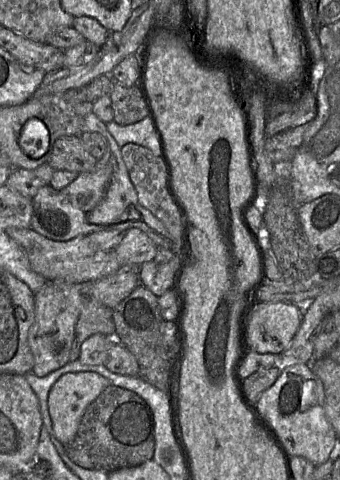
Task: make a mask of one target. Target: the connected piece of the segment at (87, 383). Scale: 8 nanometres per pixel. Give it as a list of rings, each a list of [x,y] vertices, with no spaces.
[[[95,372],[66,373],[52,385],[47,405],[53,434],[61,444],[67,445],[73,441],[84,411],[110,385],[112,384],[107,378]]]

